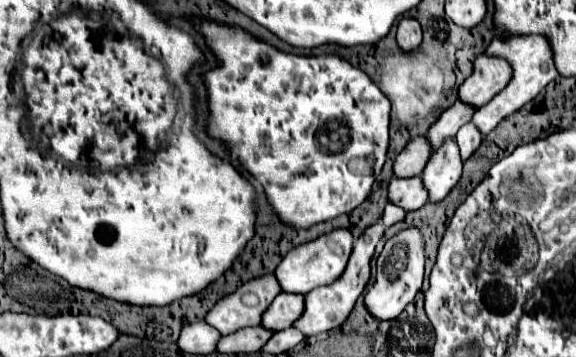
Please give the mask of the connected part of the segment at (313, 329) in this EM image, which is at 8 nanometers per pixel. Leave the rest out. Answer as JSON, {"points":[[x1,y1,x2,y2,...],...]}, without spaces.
{"points":[[375,223,369,229,365,229,365,233,353,245,353,253,349,257,349,263,347,263,345,273,337,281,333,281,331,285,323,285,323,287,313,289,311,293,305,295,305,311,299,317,299,321,295,321,295,327,303,335,311,337,311,335,329,331,329,329,339,327,339,325,345,323,345,319,349,317,349,313,355,307,355,301,359,299,359,295,363,293,363,289,365,289,365,285,367,285,369,277,371,277,371,257,375,253,377,241,383,237,383,231,385,231,385,227,381,223]]}

